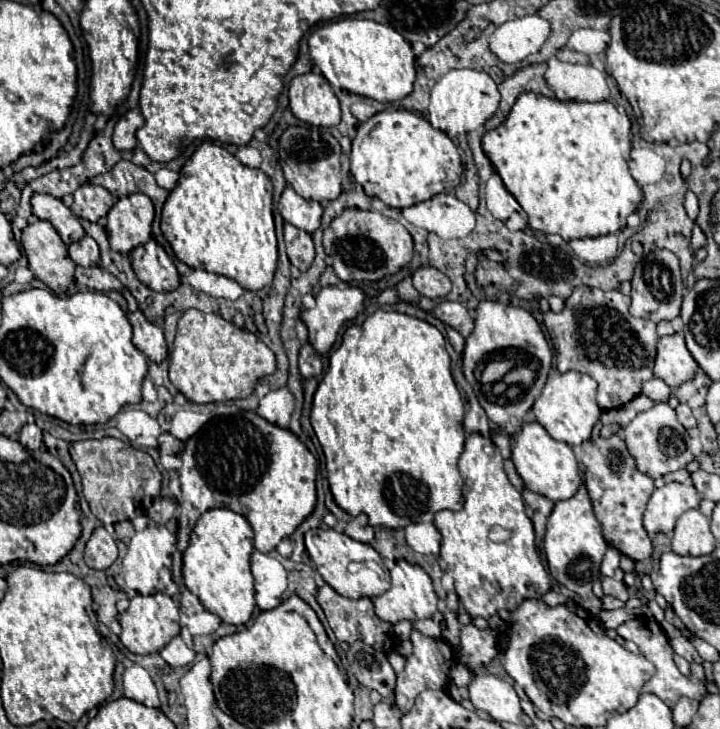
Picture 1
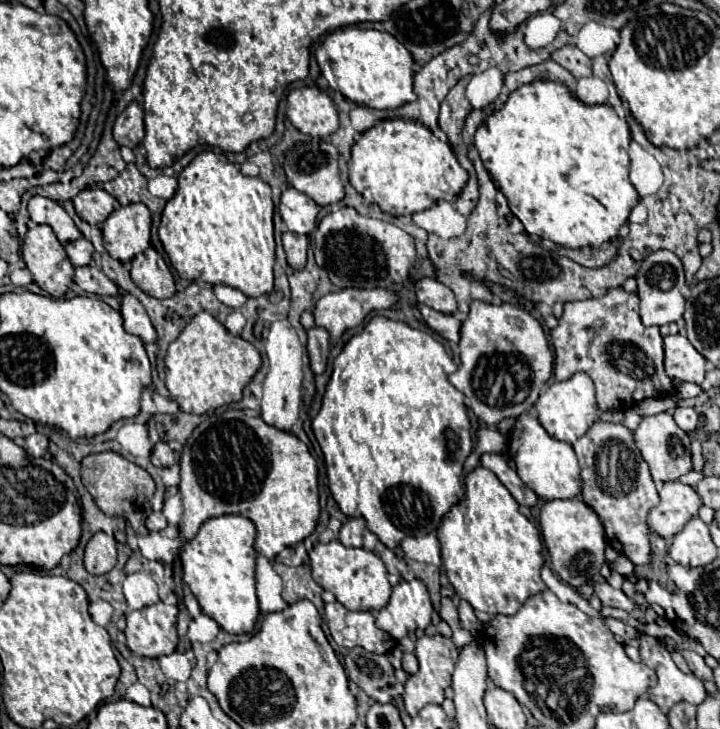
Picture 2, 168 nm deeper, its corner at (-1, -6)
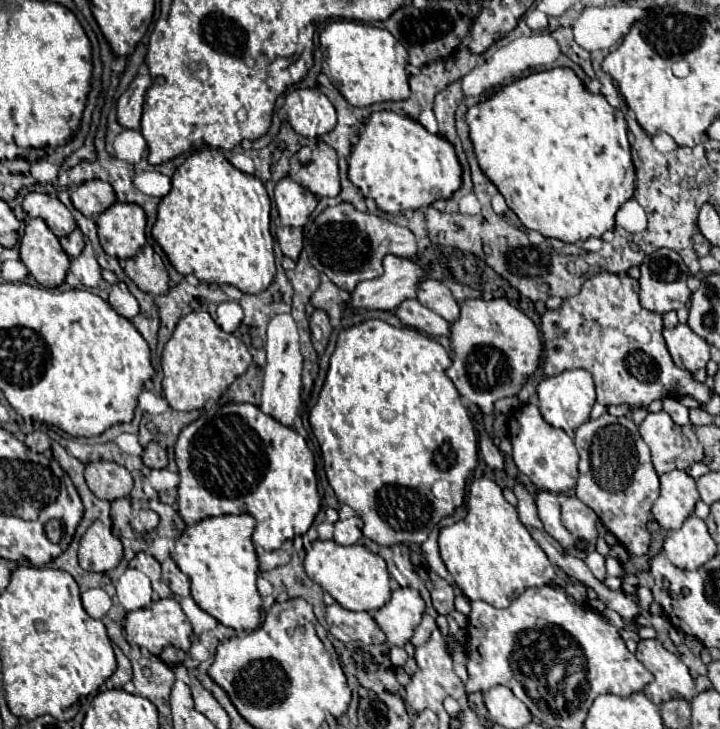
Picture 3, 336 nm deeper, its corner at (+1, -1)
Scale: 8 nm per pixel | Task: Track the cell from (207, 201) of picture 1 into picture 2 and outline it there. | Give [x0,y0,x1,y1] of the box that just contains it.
[159,150,274,298]

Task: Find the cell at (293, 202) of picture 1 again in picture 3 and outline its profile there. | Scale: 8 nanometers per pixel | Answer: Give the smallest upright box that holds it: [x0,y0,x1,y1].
[273,177,317,227]

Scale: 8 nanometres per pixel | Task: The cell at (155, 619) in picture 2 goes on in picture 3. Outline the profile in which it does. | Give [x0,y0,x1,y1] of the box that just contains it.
[125,597,193,655]

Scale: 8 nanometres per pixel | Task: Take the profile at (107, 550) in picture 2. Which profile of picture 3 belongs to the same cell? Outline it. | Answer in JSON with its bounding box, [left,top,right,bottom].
[79,521,123,573]

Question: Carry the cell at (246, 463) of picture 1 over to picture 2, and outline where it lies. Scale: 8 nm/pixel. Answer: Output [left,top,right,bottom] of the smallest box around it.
[179,410,319,560]

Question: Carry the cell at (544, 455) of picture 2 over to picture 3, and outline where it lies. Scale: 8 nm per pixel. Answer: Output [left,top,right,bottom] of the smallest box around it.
[509,403,579,493]

